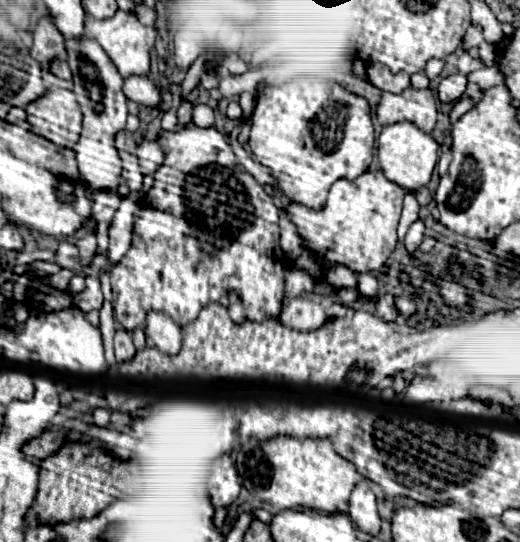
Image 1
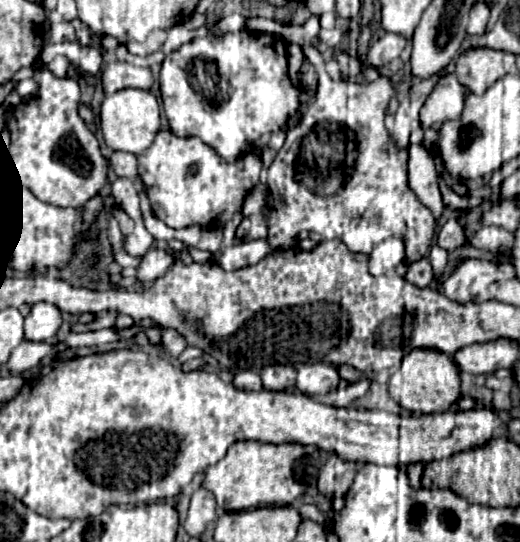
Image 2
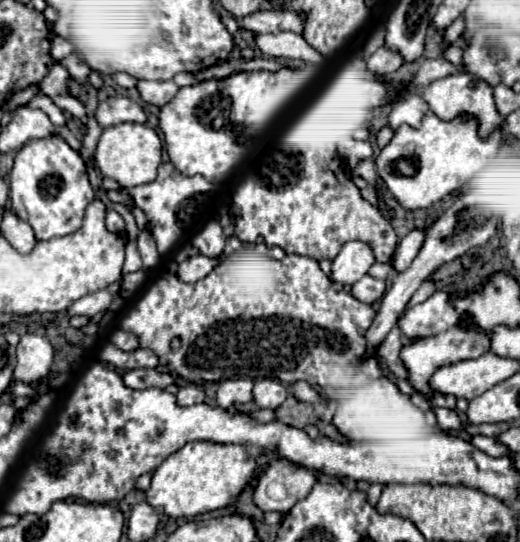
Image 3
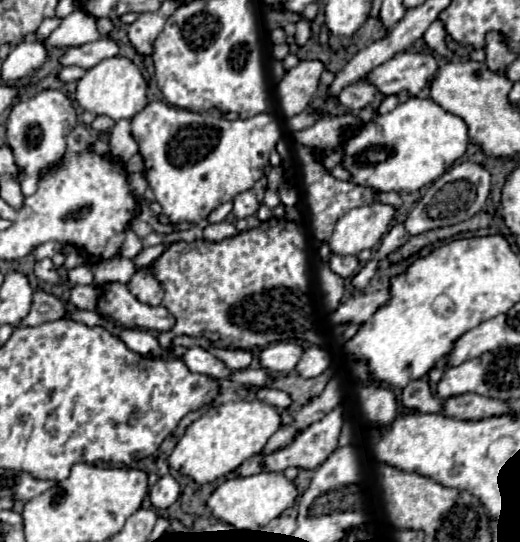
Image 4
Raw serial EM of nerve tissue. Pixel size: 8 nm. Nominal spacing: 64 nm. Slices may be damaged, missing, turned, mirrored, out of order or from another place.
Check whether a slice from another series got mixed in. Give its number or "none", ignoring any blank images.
none

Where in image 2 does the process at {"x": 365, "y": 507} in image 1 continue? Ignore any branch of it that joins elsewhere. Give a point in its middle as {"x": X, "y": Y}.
{"x": 203, "y": 508}

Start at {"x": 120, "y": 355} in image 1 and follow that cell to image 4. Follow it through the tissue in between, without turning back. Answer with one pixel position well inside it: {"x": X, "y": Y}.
{"x": 346, "y": 266}

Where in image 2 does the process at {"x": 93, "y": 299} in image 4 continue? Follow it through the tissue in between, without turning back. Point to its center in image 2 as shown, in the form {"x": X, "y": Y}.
{"x": 89, "y": 338}

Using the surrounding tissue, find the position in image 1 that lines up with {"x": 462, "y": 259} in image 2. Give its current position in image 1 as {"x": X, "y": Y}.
{"x": 81, "y": 322}

